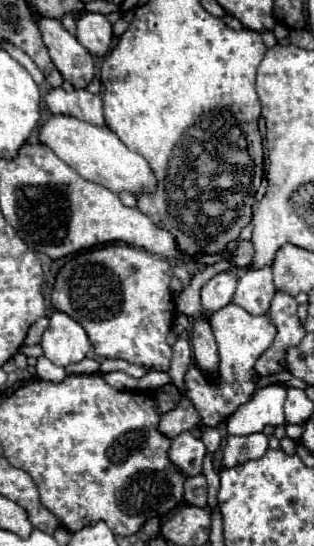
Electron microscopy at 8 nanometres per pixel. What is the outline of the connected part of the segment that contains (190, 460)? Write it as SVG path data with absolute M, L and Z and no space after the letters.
M185 431L179 437L173 439L173 445L169 449L169 459L189 477L199 475L201 473L201 465L203 465L203 457L207 453L205 443L195 437L193 433Z

